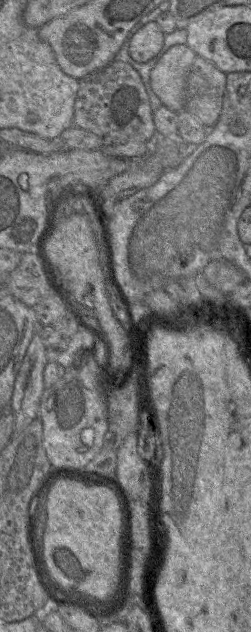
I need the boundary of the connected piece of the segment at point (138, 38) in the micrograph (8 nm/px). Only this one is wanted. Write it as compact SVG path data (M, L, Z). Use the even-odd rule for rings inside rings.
M156 21L141 27L132 37L129 45L131 58L138 63L147 63L162 50L165 33Z

